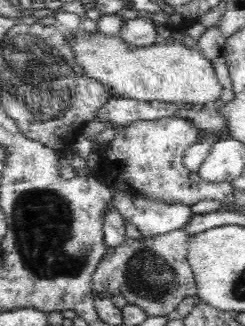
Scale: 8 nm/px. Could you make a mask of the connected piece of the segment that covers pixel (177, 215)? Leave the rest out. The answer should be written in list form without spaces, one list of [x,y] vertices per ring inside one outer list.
[[[134,195],[116,201],[116,209],[125,223],[130,223],[148,241],[182,230],[194,216],[191,207],[168,207],[164,202],[148,202]]]

